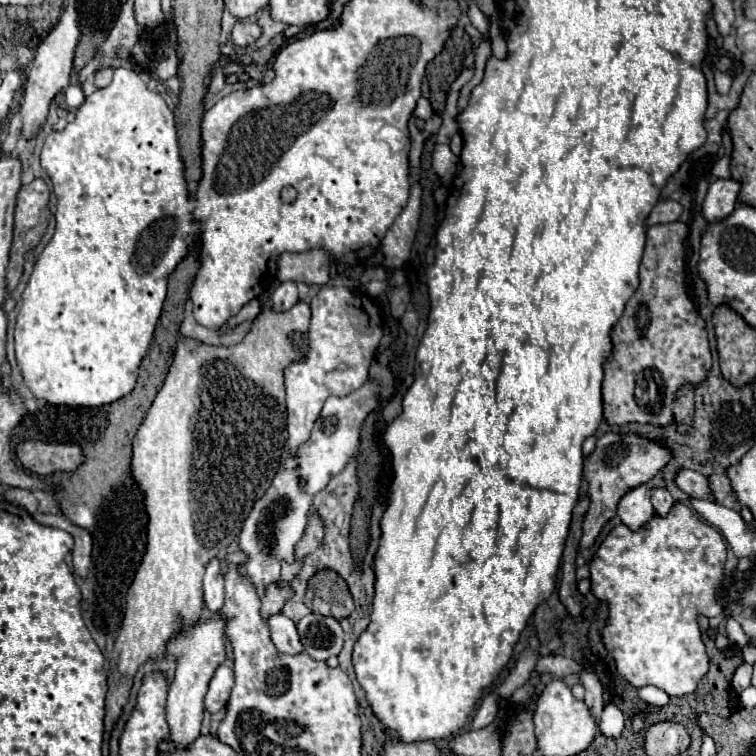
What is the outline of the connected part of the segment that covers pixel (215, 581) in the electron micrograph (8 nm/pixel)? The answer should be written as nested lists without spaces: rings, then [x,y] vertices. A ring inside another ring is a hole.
[[[218,558],[208,562],[208,566],[206,566],[204,604],[212,614],[216,614],[224,604],[224,578],[220,574],[220,560]]]

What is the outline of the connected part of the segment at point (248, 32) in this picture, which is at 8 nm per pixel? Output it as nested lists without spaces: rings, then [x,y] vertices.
[[[236,22],[232,30],[232,42],[238,46],[250,46],[260,38],[260,26],[256,22]]]

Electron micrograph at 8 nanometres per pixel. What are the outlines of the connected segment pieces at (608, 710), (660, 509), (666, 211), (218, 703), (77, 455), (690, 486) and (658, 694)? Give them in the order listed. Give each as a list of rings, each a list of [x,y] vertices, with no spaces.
[[[608,704],[604,708],[602,718],[600,718],[600,732],[604,736],[618,738],[620,732],[622,732],[622,728],[624,728],[624,714],[614,704]]]
[[[656,488],[656,490],[652,490],[652,506],[654,506],[656,516],[668,516],[670,508],[674,506],[674,500],[668,490]]]
[[[660,200],[650,212],[650,216],[646,218],[644,226],[650,228],[656,224],[670,224],[670,222],[676,222],[678,216],[680,216],[680,204],[676,204],[674,200]]]
[[[222,664],[216,668],[212,680],[210,680],[210,686],[208,686],[208,692],[204,696],[204,708],[208,712],[218,712],[226,706],[228,702],[228,696],[230,696],[230,690],[232,690],[232,684],[234,684],[234,672],[230,666]]]
[[[26,440],[16,446],[20,464],[38,476],[56,472],[74,472],[84,462],[84,450],[78,444],[50,444],[42,440]]]
[[[680,468],[674,476],[674,482],[680,490],[684,490],[688,496],[694,496],[694,498],[704,498],[704,500],[712,500],[710,496],[710,488],[708,488],[708,480],[706,476],[694,472],[694,470],[686,470],[686,468]]]
[[[644,686],[644,688],[640,688],[638,690],[638,696],[642,700],[646,700],[648,704],[654,704],[654,706],[664,706],[670,700],[670,696],[664,690],[656,688],[656,686]]]

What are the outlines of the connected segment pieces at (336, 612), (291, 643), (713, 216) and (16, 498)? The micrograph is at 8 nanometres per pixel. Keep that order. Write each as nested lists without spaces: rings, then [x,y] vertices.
[[[318,570],[308,580],[304,604],[316,614],[332,616],[336,620],[346,618],[354,612],[354,600],[348,584],[334,570]]]
[[[272,614],[272,616],[268,616],[268,628],[272,634],[272,642],[280,652],[284,652],[284,654],[300,654],[302,652],[296,624],[290,618],[286,618],[284,614]]]
[[[732,178],[716,180],[714,184],[710,184],[704,206],[702,206],[704,218],[708,222],[724,220],[724,216],[728,216],[734,210],[738,192],[740,192],[740,182],[736,182]]]
[[[10,488],[10,490],[4,492],[4,498],[6,498],[8,502],[12,502],[12,504],[22,506],[22,508],[28,510],[30,514],[36,512],[38,502],[36,502],[36,498],[32,496],[32,492],[28,492],[28,490],[22,490],[22,488]]]

